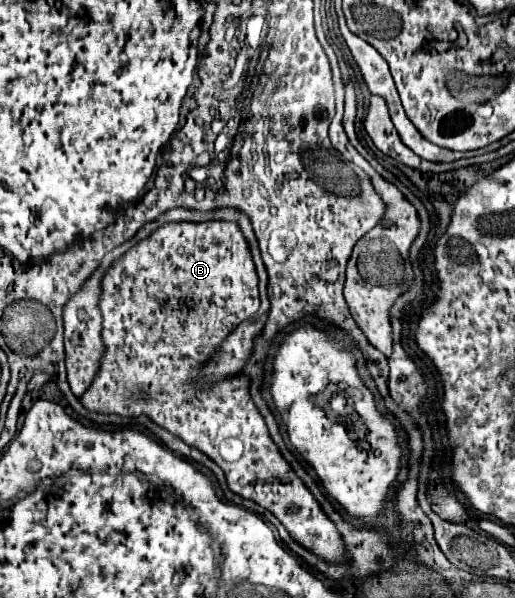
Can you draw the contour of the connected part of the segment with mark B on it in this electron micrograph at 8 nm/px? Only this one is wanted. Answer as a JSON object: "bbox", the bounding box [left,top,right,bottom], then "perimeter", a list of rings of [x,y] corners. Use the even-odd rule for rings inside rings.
{"bbox":[80,221,346,561],"perimeter":[[[224,221],[162,225],[148,239],[134,245],[124,257],[120,257],[102,281],[100,309],[104,315],[102,335],[106,355],[92,389],[88,389],[80,401],[90,411],[118,413],[128,417],[146,413],[160,427],[176,433],[188,445],[198,447],[212,461],[216,461],[226,473],[228,487],[274,513],[300,545],[316,555],[322,555],[326,561],[344,561],[346,551],[340,533],[336,531],[334,523],[326,519],[324,511],[320,511],[318,501],[294,475],[292,467],[284,461],[278,447],[270,439],[266,423],[250,399],[248,379],[242,375],[232,375],[218,385],[208,387],[208,391],[196,391],[192,387],[196,367],[200,367],[200,363],[204,363],[204,359],[216,351],[220,339],[224,339],[232,327],[252,317],[256,307],[260,307],[256,269],[248,245],[244,243],[244,237],[236,225]]]}

